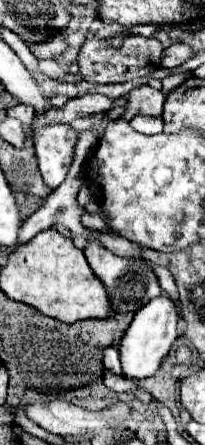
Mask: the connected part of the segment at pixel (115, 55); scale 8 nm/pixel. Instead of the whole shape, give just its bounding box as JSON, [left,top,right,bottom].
[78,34,164,84]

